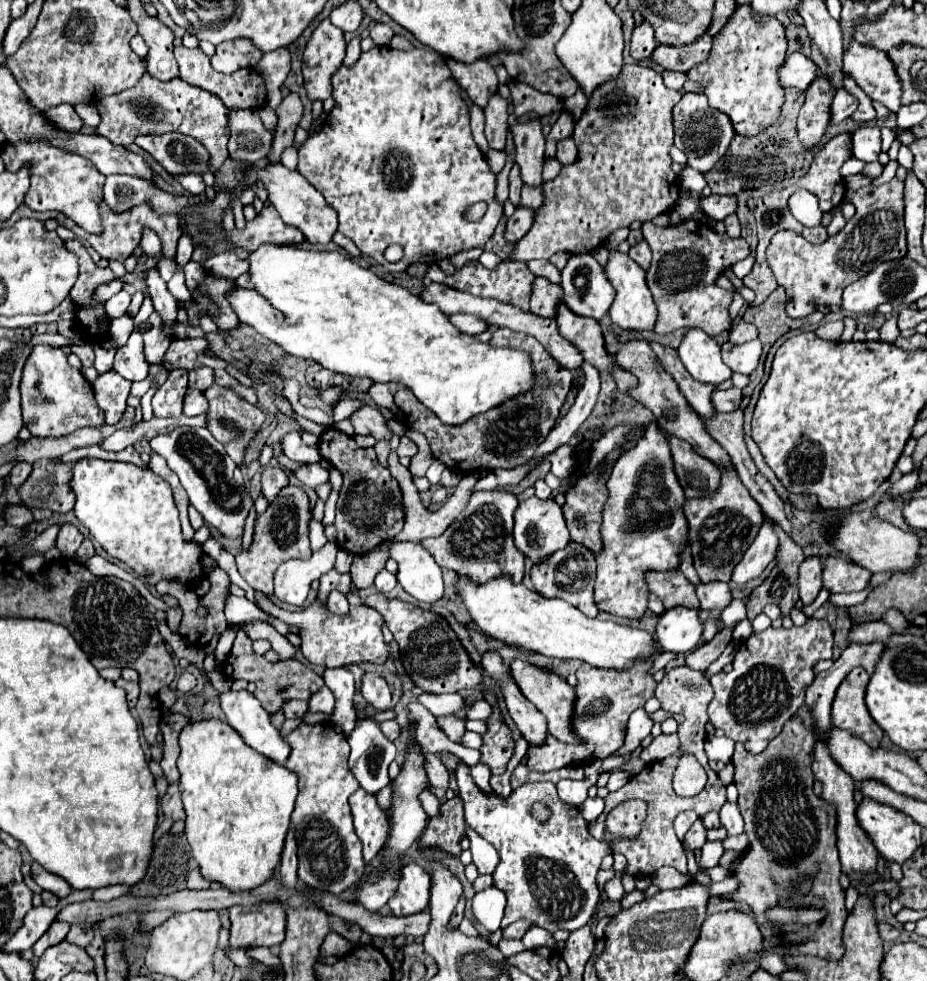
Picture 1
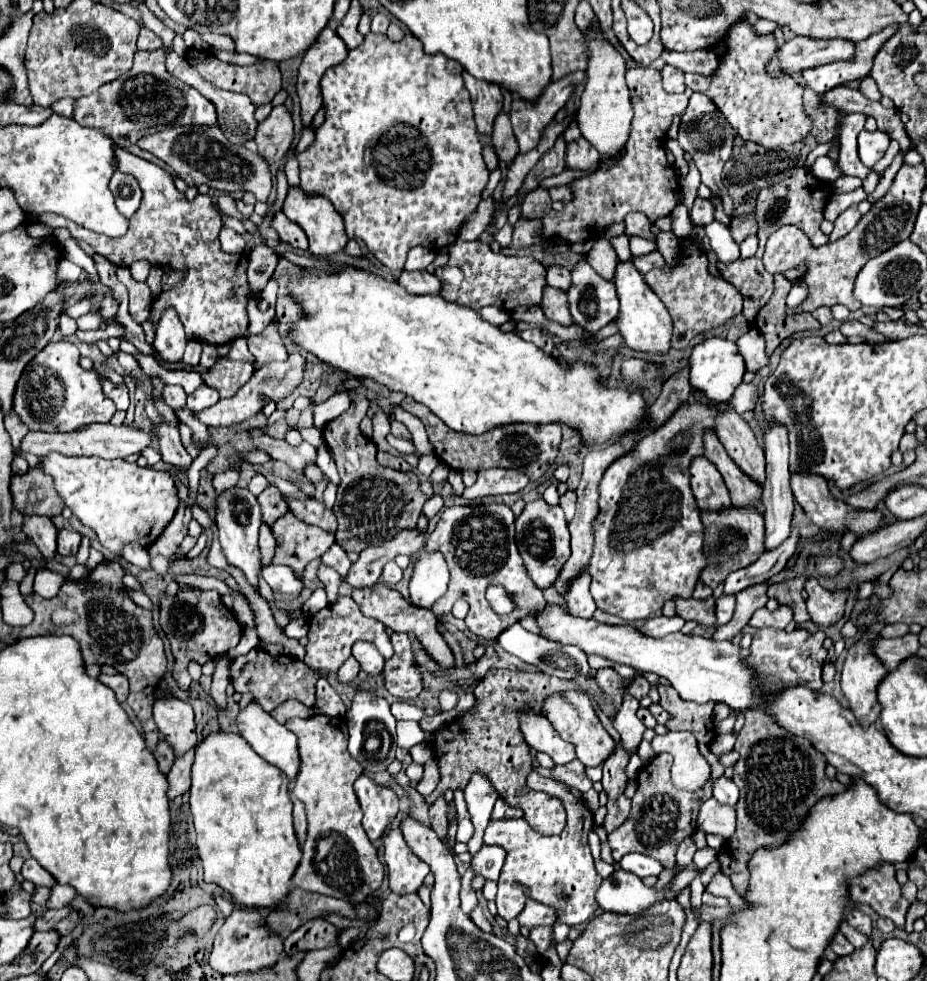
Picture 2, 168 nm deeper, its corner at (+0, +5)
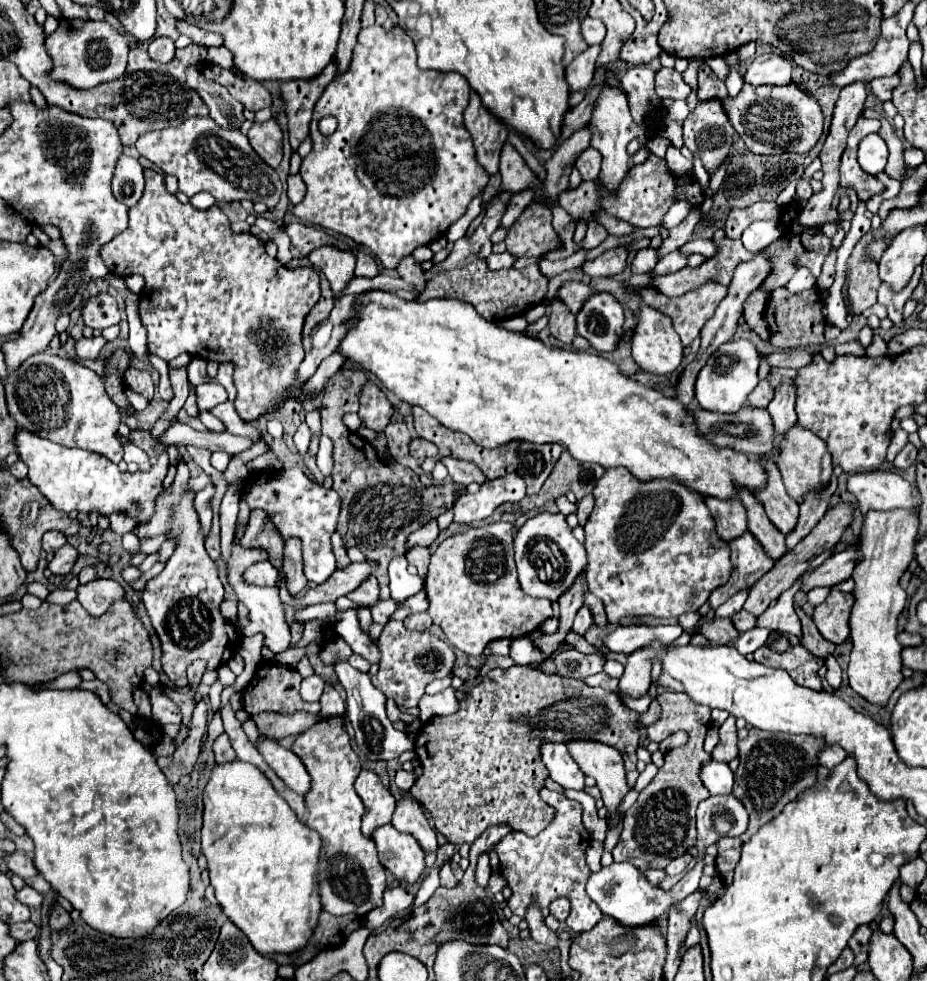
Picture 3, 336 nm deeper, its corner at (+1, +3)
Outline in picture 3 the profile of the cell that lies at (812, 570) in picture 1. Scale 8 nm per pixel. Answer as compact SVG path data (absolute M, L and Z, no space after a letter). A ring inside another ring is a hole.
M832 590L828 598L814 608L814 614L812 614L814 624L818 626L820 634L832 644L842 644L848 638L850 634L848 618L850 618L852 606L854 606L852 594Z

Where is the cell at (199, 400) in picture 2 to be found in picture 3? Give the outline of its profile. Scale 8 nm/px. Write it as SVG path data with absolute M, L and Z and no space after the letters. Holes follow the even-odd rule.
M202 384L196 386L198 410L212 410L220 402L226 402L226 390L220 384Z

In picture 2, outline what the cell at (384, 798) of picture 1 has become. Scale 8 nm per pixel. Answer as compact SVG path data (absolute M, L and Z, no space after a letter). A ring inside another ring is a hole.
M434 756L424 765L426 765L424 766L424 774L419 784L416 785L416 790L422 796L427 796L435 790L440 780L440 774L438 771L439 768L436 766L437 761Z

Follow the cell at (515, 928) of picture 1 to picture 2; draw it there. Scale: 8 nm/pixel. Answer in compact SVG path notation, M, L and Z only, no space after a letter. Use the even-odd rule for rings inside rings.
M531 900L517 920L519 920L521 926L527 926L527 928L553 926L553 922L557 920L557 914L555 914L555 910L551 906L543 906L543 904Z

